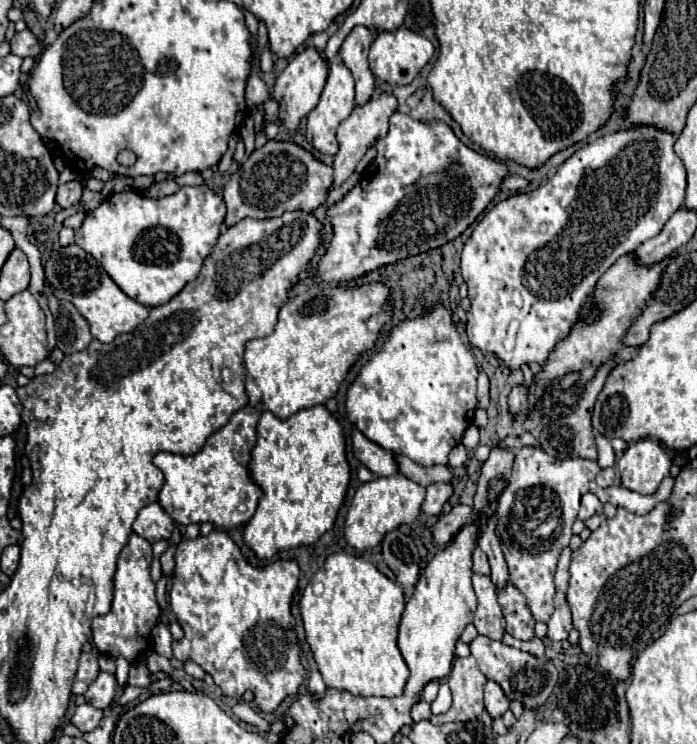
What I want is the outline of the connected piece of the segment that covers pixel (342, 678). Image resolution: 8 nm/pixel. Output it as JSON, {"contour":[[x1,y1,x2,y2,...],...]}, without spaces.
{"contour":[[337,552,331,554,325,560,323,568,313,576,301,596,299,608,305,624,307,642,327,686,347,690,353,696,395,698,403,694,405,682,409,678,409,668,397,648,397,630,401,612,405,608,405,596,393,580,389,580,371,562,365,562,363,558,351,556,347,552]]}

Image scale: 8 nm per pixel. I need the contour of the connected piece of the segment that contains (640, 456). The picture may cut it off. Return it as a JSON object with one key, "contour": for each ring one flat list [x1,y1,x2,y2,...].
{"contour":[[659,440,633,442,617,462,621,484,639,494,655,494,673,466,671,456]]}

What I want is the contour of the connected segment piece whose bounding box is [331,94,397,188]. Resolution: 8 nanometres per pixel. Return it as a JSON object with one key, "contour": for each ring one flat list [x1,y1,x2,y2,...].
{"contour":[[381,94,379,98,371,98,365,106,355,106,351,116,345,122,341,122,341,126,337,128,339,152,333,158,333,184,331,184,331,188,341,186,355,172,355,168,357,168,359,160,365,156,365,152,379,138,383,138,387,134,387,130,389,130,389,116,395,112,395,108,397,108,397,100,393,96]]}

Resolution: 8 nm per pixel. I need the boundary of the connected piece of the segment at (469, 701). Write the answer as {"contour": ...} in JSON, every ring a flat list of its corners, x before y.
{"contour":[[473,656,455,658,453,670,449,674,449,686,453,694,453,706,449,712,431,716,433,724,447,724,447,722,467,722,477,720,483,712,483,688,487,678,481,674,477,660]]}

